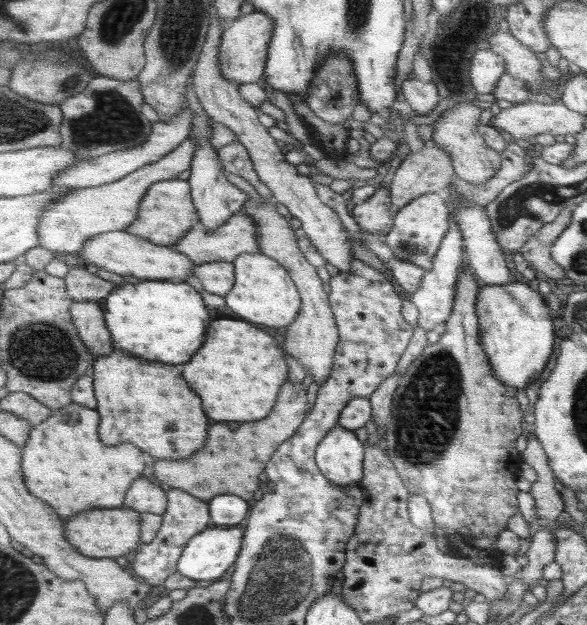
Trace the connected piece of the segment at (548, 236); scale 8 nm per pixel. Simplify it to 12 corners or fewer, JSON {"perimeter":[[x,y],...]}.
{"perimeter":[[571,209],[548,223],[519,252],[541,277],[564,279],[550,247],[568,226]]}

